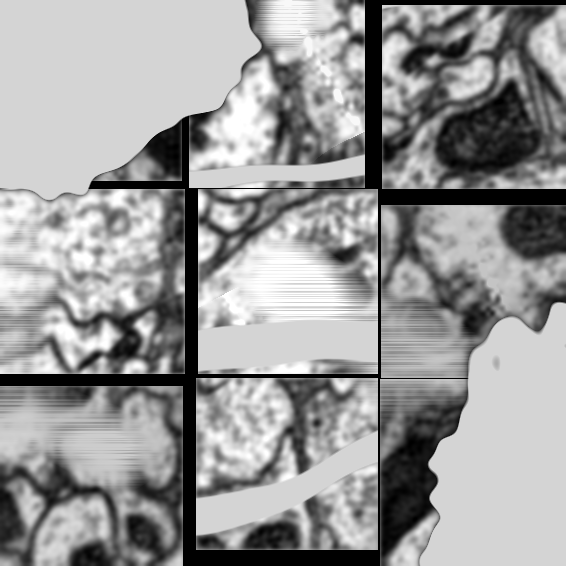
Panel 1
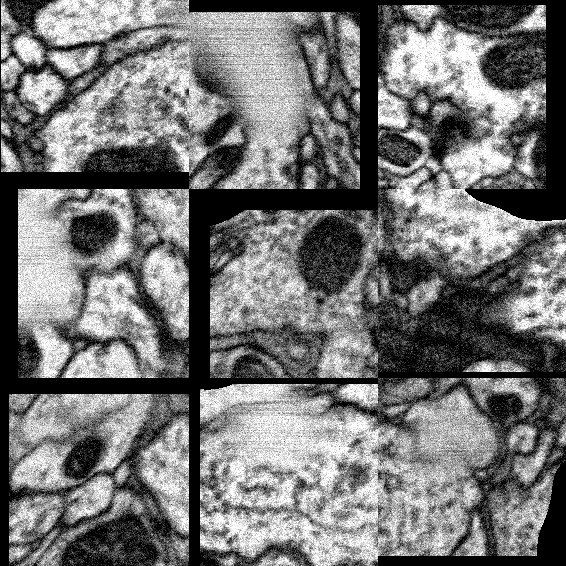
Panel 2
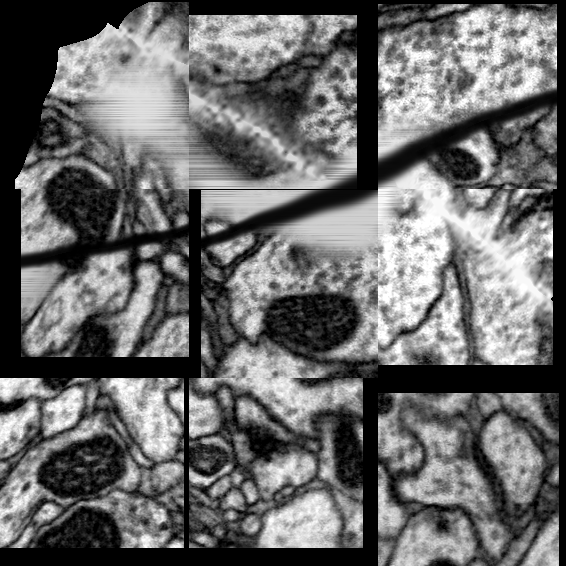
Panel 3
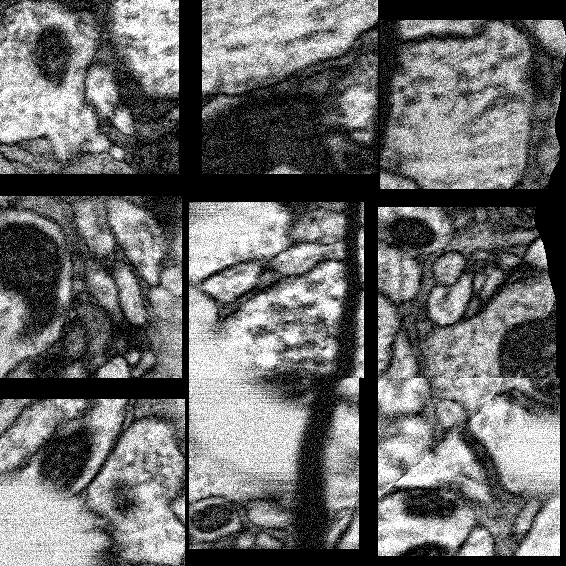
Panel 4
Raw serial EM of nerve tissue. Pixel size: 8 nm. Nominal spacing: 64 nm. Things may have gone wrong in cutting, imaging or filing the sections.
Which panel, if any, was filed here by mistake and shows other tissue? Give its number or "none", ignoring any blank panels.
none

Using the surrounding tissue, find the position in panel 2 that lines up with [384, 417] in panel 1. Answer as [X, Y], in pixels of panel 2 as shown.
[418, 278]

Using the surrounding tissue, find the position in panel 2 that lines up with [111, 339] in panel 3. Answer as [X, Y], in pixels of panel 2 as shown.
[111, 429]

